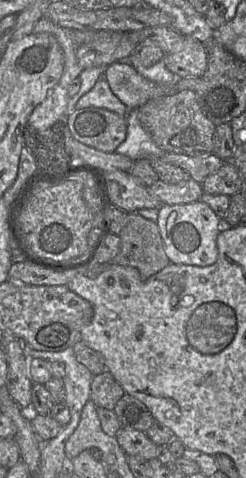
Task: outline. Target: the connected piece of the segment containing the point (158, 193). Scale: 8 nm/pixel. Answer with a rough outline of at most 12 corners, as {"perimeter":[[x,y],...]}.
{"perimeter":[[192,178],[177,184],[160,179],[148,187],[163,204],[200,201],[203,188]]}

